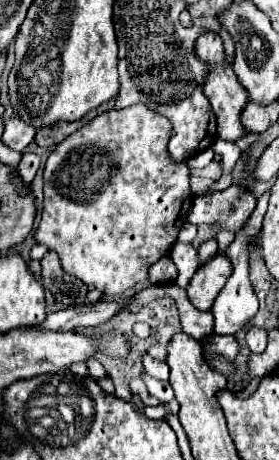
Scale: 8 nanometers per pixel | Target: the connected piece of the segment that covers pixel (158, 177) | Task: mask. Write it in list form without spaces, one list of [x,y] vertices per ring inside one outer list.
[[[136,103],[96,115],[50,153],[44,169],[44,209],[36,243],[56,251],[62,269],[82,279],[88,289],[122,295],[126,289],[144,281],[148,267],[162,259],[168,247],[176,243],[192,205],[192,191],[186,163],[174,163],[166,151],[170,131],[172,125],[166,117]]]

